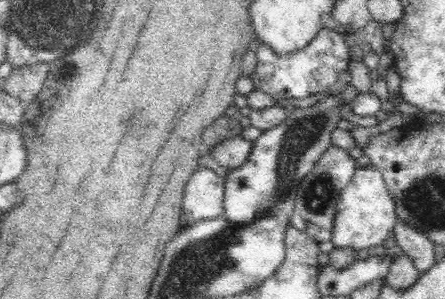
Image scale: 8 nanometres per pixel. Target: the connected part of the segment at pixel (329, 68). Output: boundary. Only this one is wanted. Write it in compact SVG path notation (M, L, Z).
M332 26L322 28L311 42L297 52L288 55L277 55L267 45L260 43L256 50L257 64L250 75L253 90L263 91L273 100L279 98L305 98L327 90L337 82L339 72L347 70L349 48L343 35L335 32Z

